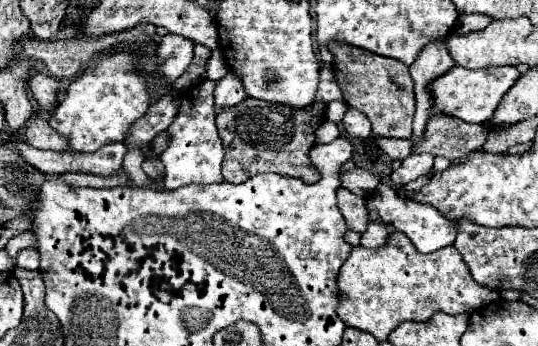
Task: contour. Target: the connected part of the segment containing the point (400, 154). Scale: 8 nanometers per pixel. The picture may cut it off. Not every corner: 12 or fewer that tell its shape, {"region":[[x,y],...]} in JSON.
{"region":[[380,138],[378,146],[392,158],[412,154],[412,140]]}

